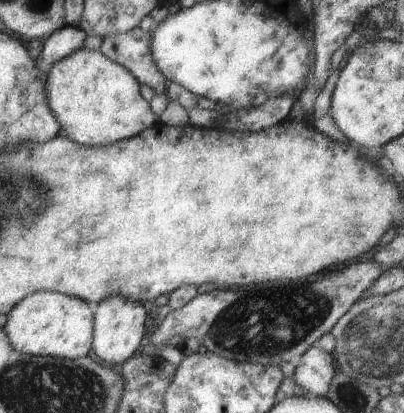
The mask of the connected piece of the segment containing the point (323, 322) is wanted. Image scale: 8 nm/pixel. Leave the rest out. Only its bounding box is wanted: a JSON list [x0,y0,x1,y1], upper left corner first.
[150,262,384,367]

